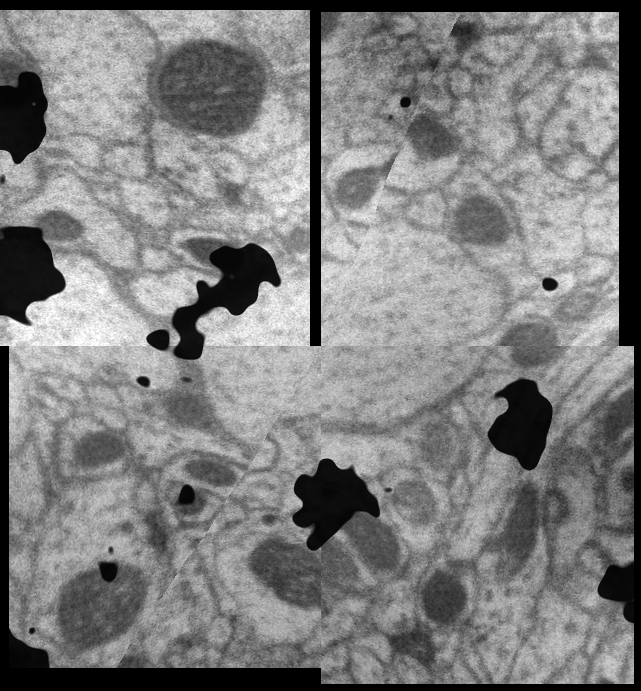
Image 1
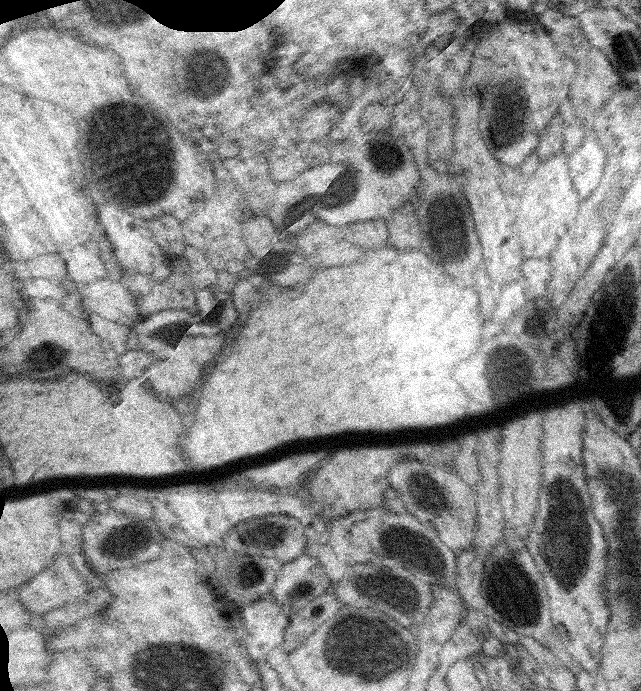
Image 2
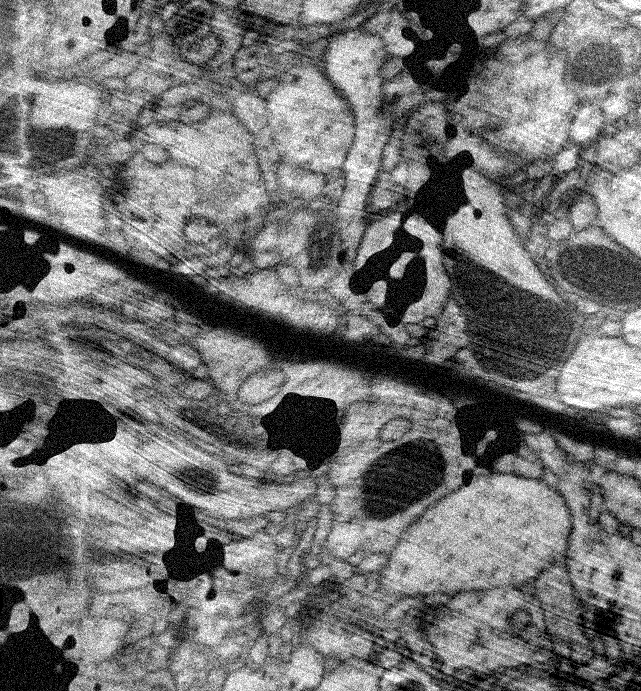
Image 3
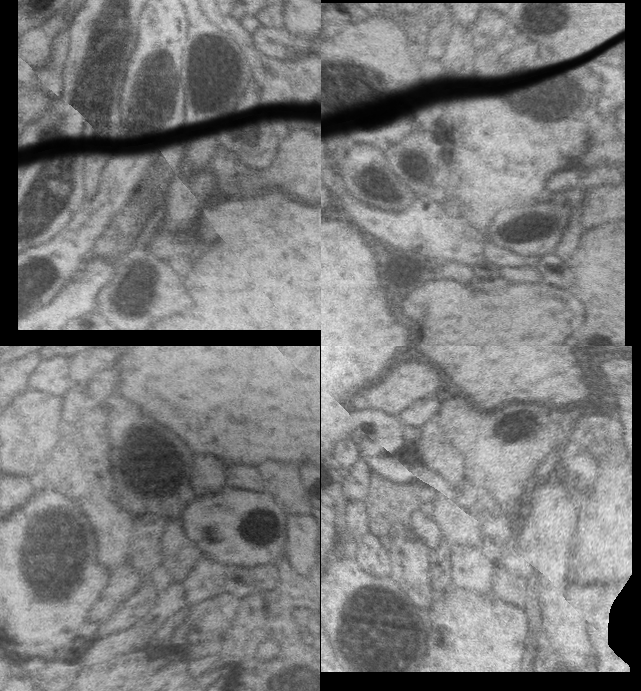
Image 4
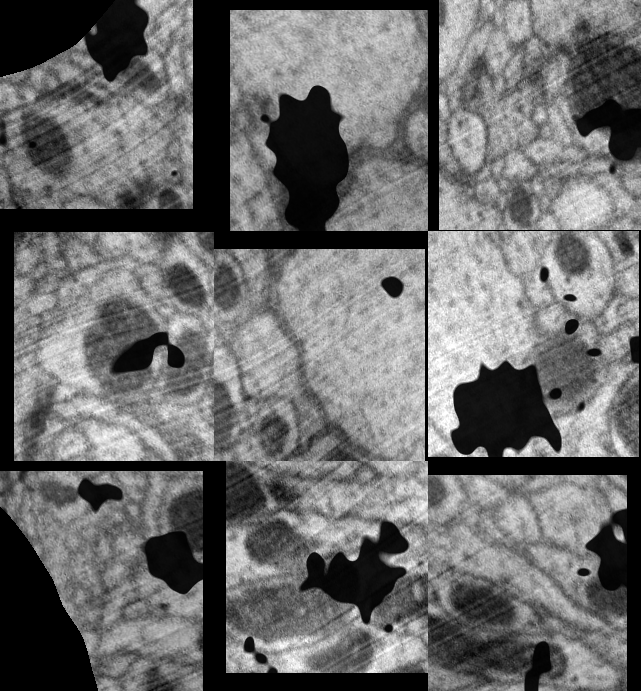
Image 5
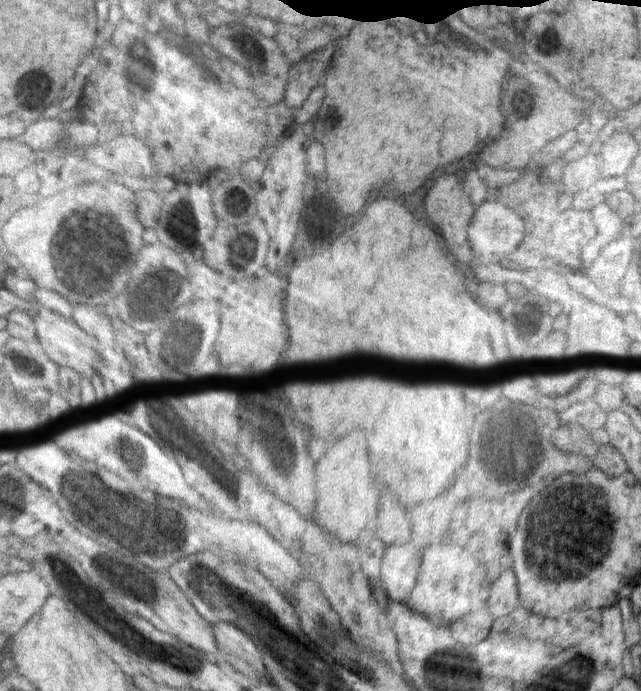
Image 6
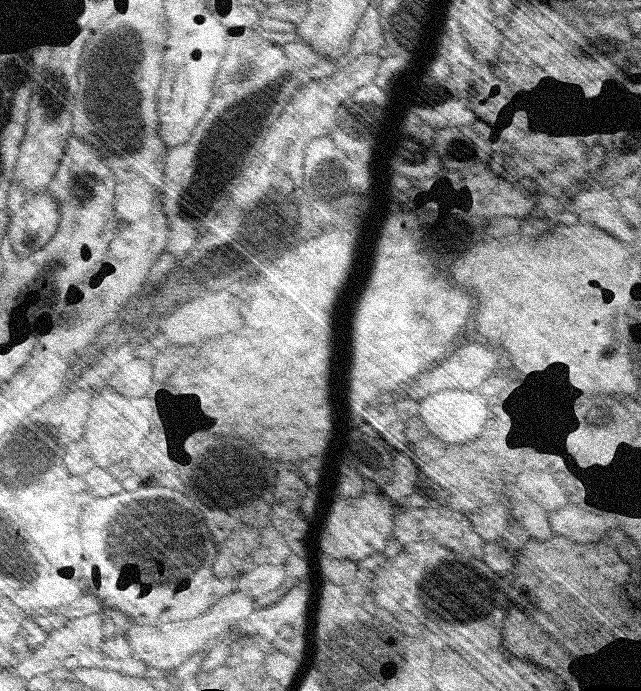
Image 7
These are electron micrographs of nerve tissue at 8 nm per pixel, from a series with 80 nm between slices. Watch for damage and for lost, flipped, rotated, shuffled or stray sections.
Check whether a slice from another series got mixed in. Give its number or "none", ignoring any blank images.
3

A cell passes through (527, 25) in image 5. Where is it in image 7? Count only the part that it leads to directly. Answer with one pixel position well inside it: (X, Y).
(575, 522)

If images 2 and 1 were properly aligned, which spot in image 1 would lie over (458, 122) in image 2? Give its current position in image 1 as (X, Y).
(512, 132)

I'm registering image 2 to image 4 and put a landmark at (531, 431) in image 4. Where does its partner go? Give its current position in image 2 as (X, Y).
(31, 354)

